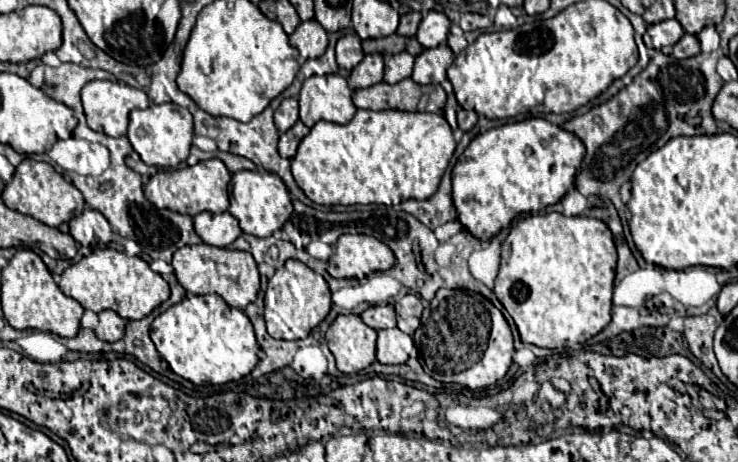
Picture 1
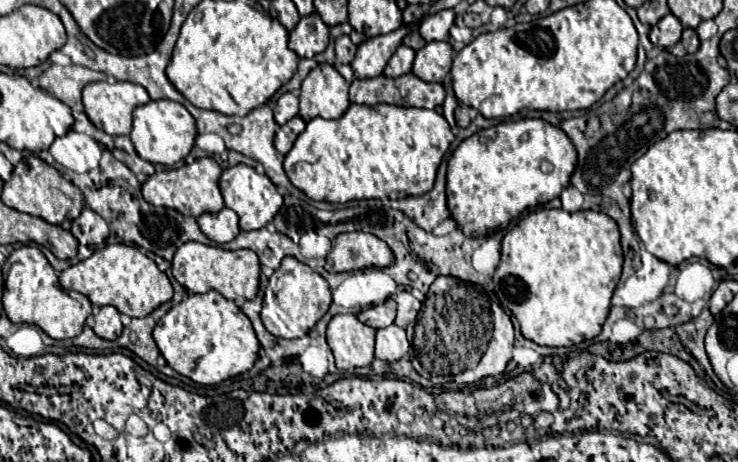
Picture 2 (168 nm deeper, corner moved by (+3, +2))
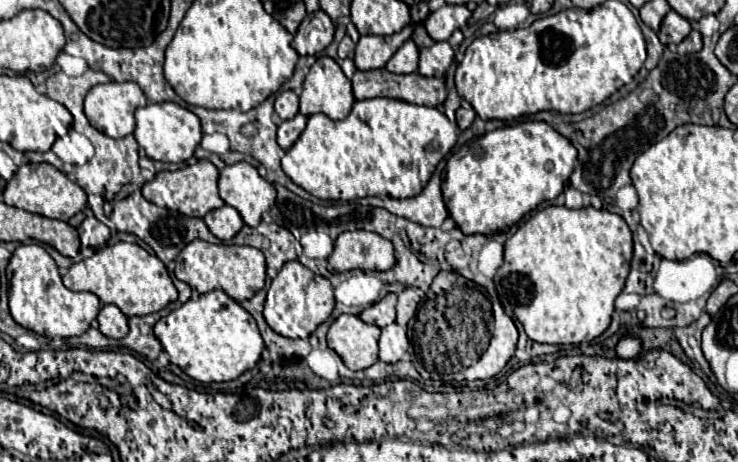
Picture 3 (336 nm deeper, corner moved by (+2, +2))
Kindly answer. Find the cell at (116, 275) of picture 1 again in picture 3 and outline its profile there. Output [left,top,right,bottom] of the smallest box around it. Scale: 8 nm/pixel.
[63,243,177,317]

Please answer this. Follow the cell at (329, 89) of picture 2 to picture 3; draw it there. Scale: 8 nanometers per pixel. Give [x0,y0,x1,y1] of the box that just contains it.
[301,55,355,119]

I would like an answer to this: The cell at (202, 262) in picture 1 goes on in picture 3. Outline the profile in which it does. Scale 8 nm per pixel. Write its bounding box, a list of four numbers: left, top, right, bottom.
[175,239,265,303]

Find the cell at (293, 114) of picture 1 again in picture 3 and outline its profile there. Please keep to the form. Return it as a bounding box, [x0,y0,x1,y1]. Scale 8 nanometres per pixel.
[275,91,299,119]

